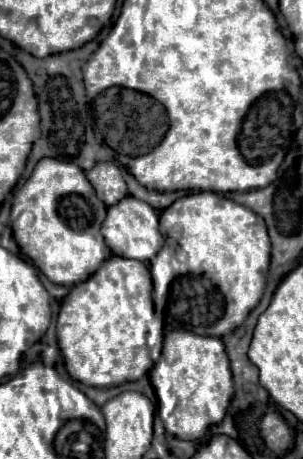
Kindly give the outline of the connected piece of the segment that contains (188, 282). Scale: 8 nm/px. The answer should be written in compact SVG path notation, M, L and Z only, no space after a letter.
M199 191L181 197L171 207L163 209L159 215L159 227L165 243L161 251L151 259L151 275L155 287L153 299L157 309L159 293L165 293L165 323L171 329L183 329L211 337L223 337L237 329L247 319L251 309L257 307L265 289L271 253L265 221L249 207L239 205L223 194Z

